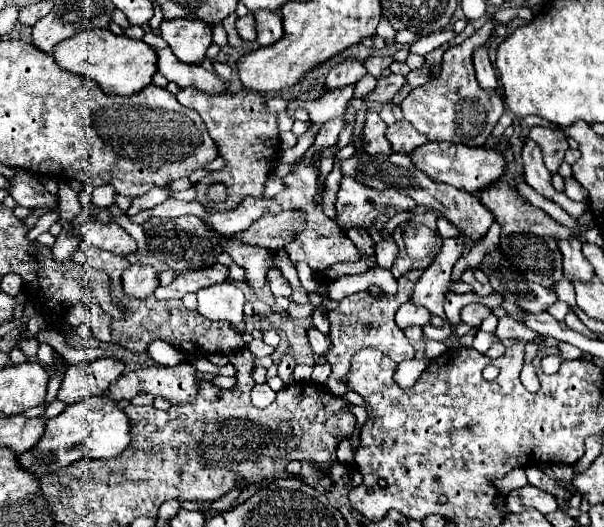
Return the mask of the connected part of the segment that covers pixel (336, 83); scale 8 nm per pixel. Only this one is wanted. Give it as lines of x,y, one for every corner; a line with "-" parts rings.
346,60
344,64
338,64
330,70
330,74
326,76
326,90
332,92
336,88
342,88
342,86
348,86
348,84
356,84
362,76
366,74
366,68
362,66
362,62
358,60

